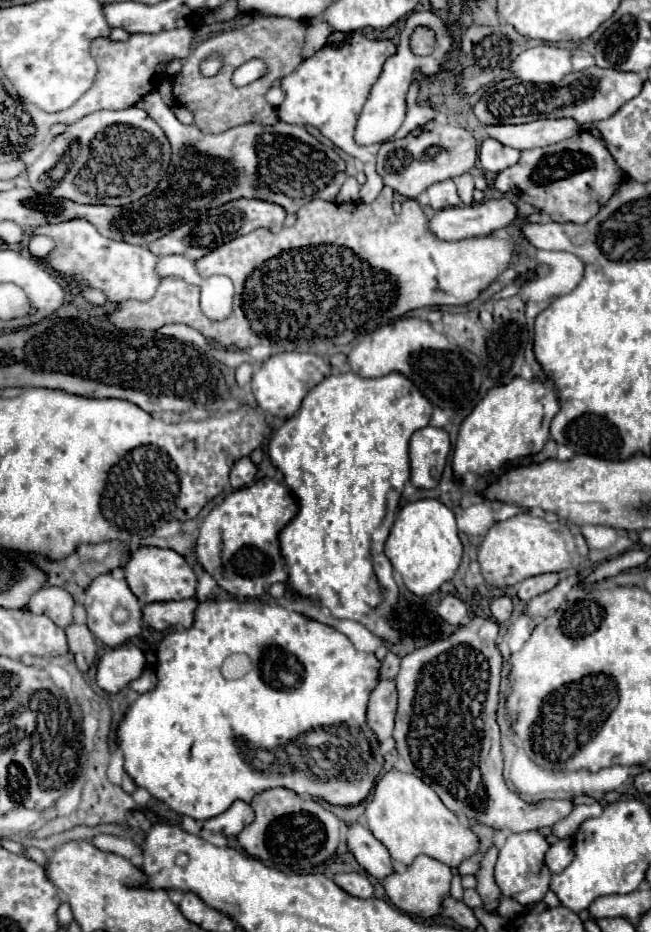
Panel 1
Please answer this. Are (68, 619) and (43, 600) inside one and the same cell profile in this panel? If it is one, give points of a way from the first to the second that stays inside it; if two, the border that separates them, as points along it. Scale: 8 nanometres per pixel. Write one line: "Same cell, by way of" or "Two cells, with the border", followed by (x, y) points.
Same cell, by way of (55, 610)

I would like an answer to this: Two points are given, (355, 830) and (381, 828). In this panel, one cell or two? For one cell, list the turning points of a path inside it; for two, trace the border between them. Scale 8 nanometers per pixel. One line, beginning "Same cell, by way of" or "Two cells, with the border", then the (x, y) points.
Two cells, with the border (365, 825), (372, 832), (372, 835), (388, 848), (397, 867)

